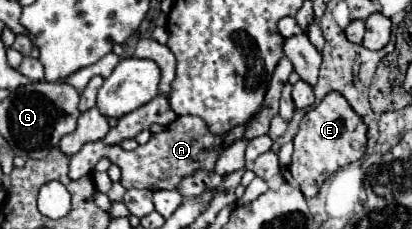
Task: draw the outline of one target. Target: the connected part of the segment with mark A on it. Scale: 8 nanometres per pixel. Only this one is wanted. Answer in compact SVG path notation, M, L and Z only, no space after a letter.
M179 115L161 133L153 133L145 145L139 145L133 151L125 151L119 145L109 145L105 141L87 143L79 153L71 155L69 177L79 179L83 175L93 173L93 167L97 165L97 161L107 157L113 165L121 169L121 183L125 189L149 189L149 191L171 189L173 191L187 175L193 175L197 171L209 171L211 175L215 173L215 163L219 155L225 151L223 139L225 135L211 133L207 123L201 117Z

